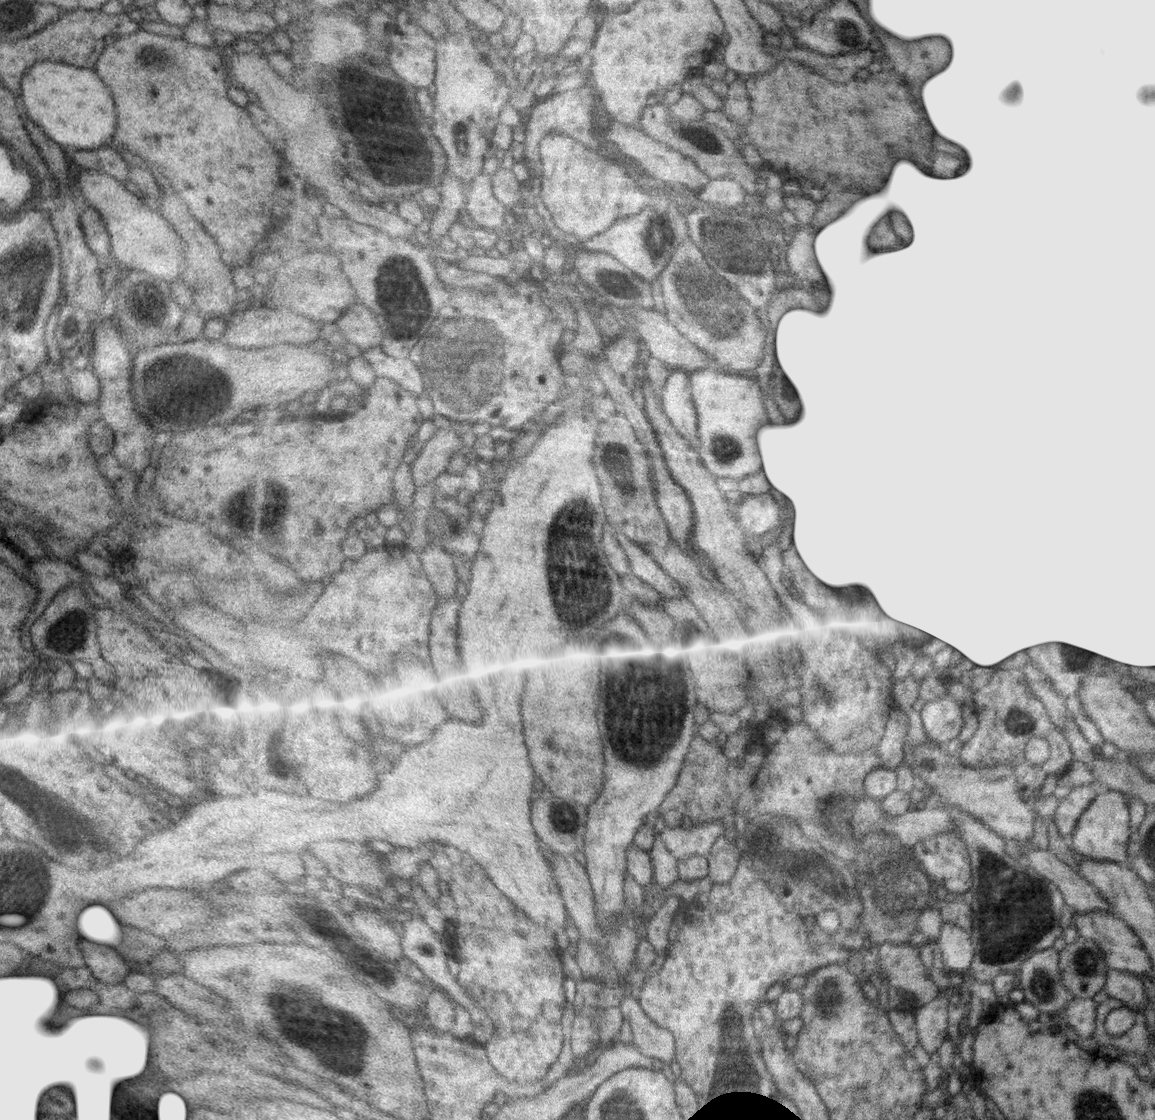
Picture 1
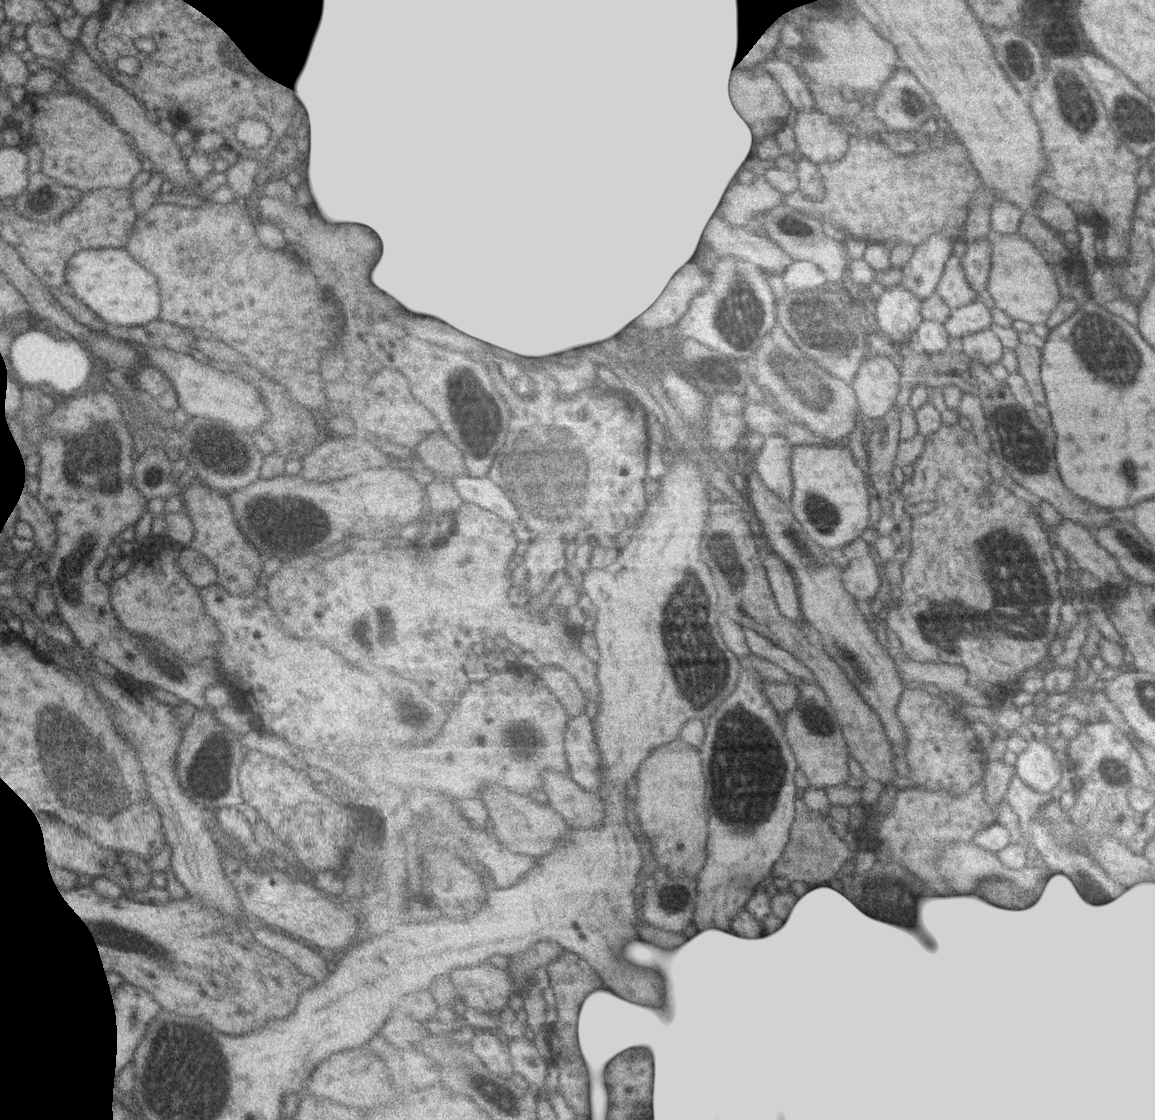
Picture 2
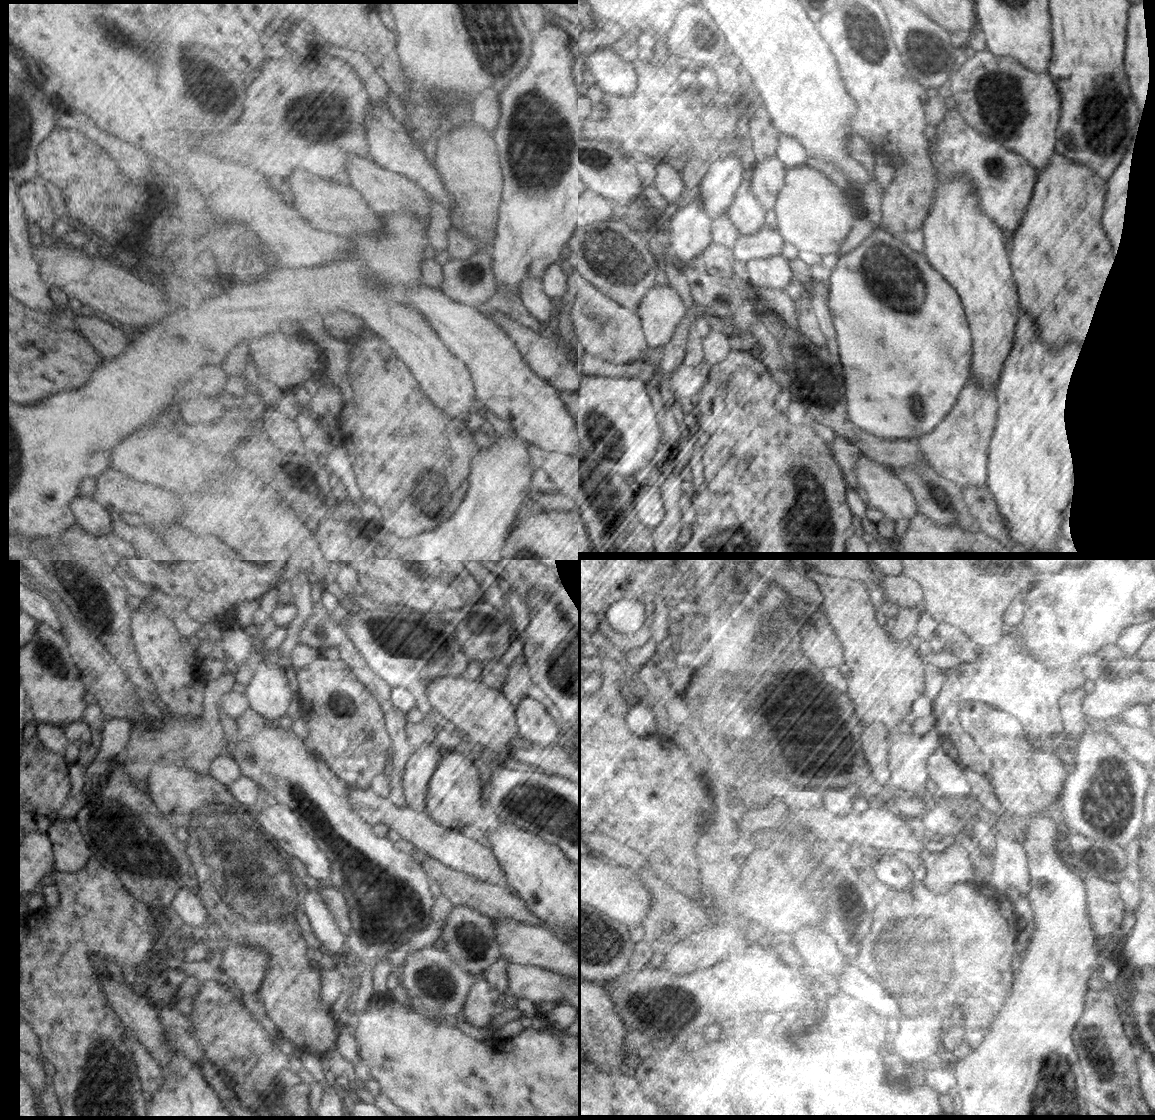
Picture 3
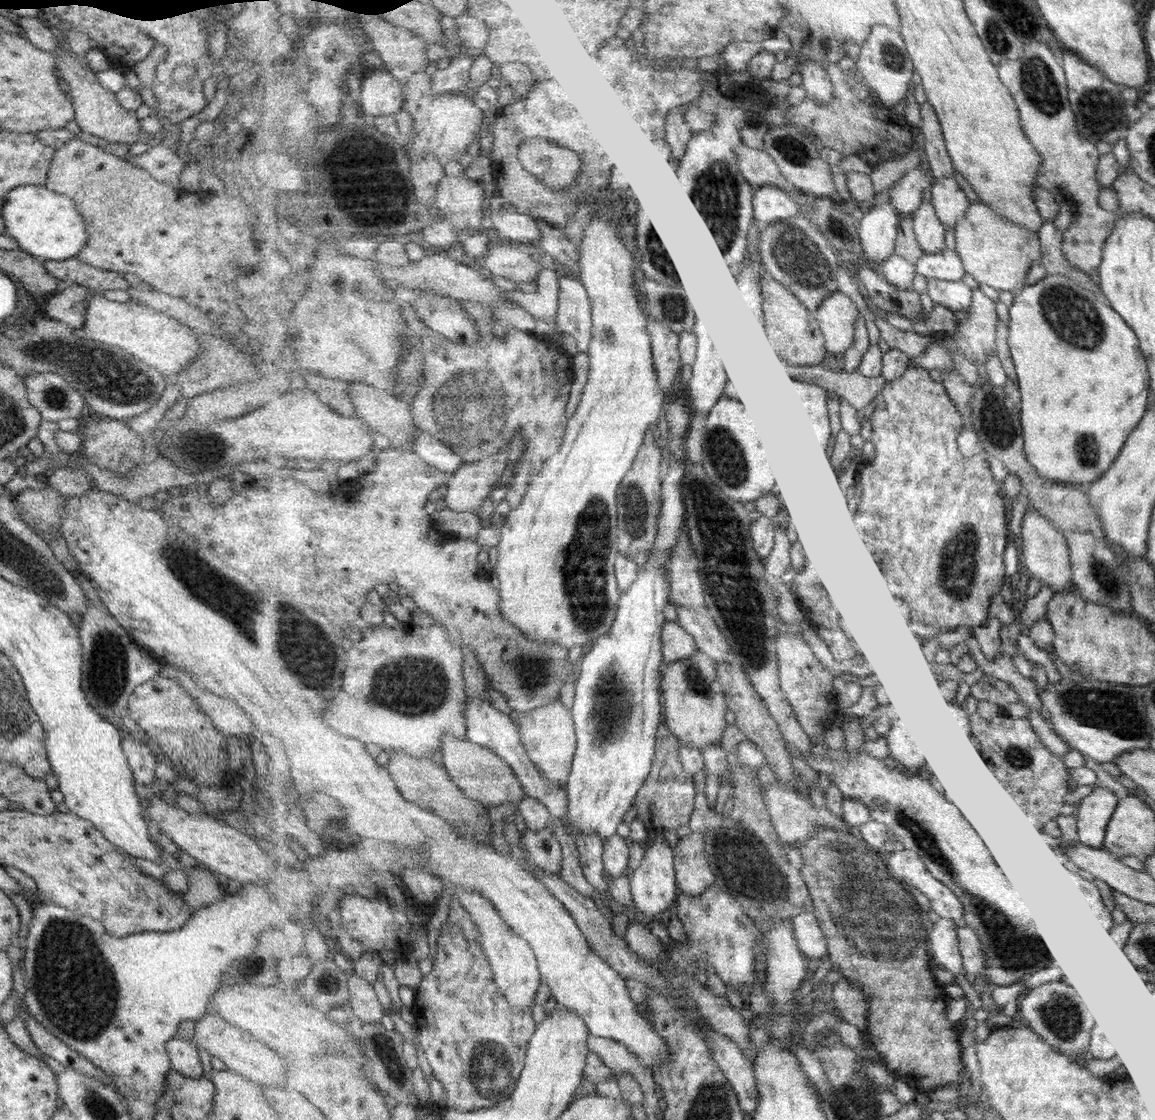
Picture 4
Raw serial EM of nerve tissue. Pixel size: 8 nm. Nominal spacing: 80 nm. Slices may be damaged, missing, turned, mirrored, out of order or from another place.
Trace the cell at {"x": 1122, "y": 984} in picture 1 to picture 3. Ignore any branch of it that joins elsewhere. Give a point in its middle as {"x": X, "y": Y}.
{"x": 543, "y": 988}

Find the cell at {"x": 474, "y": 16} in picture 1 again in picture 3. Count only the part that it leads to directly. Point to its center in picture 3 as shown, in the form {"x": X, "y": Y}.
{"x": 906, "y": 592}

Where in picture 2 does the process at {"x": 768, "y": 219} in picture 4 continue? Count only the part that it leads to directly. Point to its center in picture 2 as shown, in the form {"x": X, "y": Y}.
{"x": 802, "y": 276}

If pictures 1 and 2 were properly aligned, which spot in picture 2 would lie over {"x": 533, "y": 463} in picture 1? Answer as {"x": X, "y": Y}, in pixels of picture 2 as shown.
{"x": 637, "y": 568}

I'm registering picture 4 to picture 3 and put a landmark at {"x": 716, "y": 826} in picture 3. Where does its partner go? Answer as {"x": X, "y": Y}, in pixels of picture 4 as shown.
{"x": 261, "y": 277}

